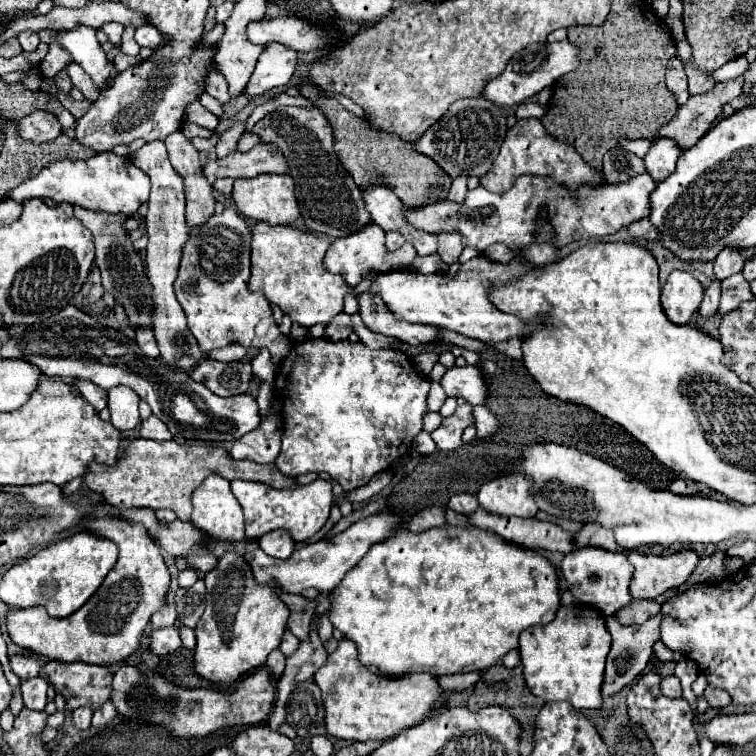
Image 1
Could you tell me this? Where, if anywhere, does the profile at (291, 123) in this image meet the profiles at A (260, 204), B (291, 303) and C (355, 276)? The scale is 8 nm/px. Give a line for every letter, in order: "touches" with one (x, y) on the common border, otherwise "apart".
A: touches (294, 192)
B: touches (322, 233)
C: touches (351, 233)

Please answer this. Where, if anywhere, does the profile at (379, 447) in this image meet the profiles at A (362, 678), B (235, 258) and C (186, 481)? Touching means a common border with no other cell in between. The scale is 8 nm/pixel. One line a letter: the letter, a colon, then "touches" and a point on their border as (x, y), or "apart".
A: apart
B: touches (287, 353)
C: touches (282, 472)

